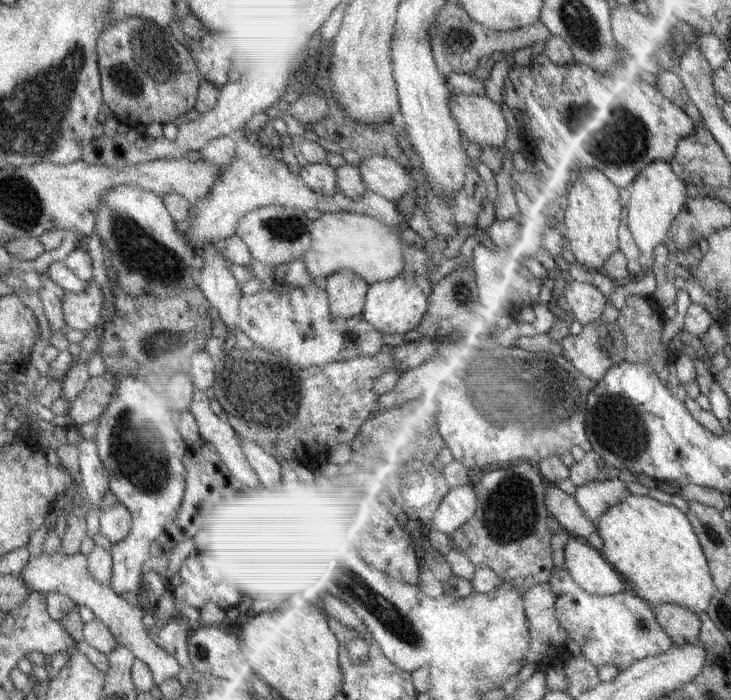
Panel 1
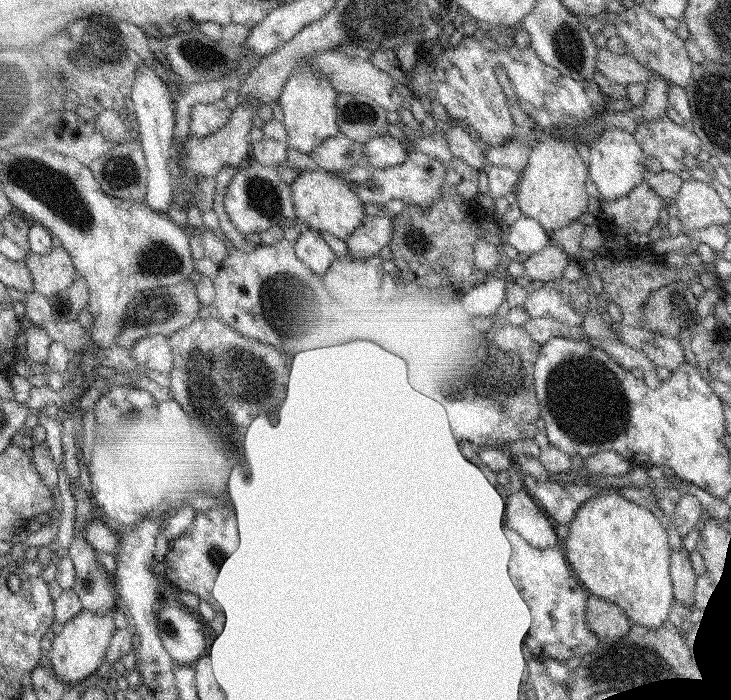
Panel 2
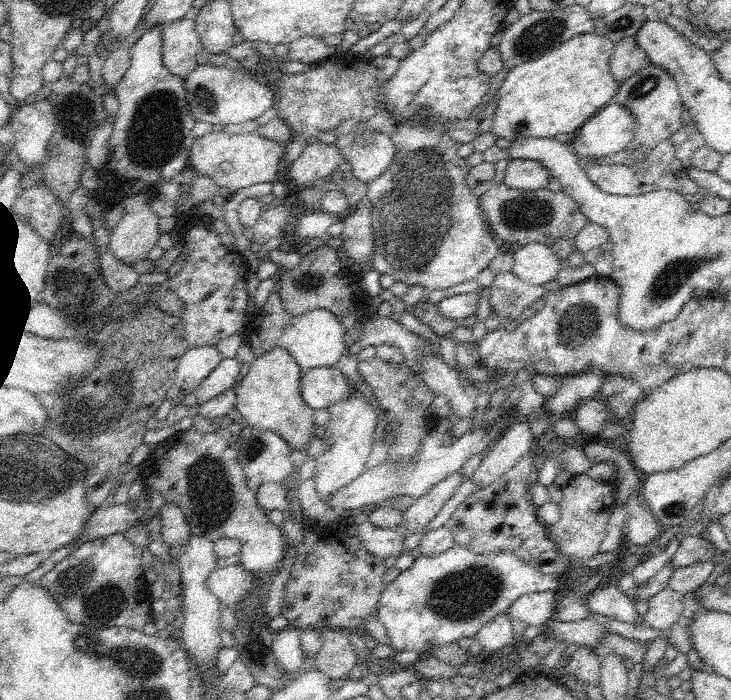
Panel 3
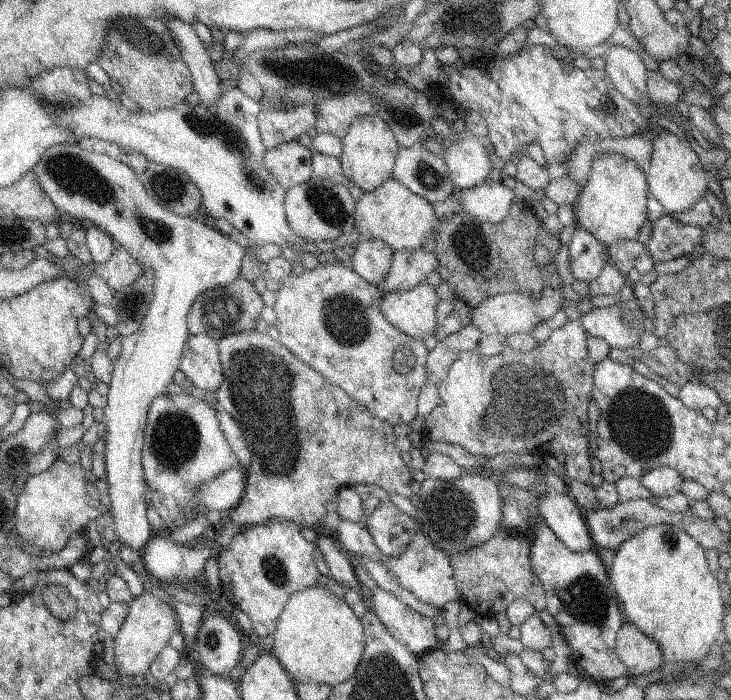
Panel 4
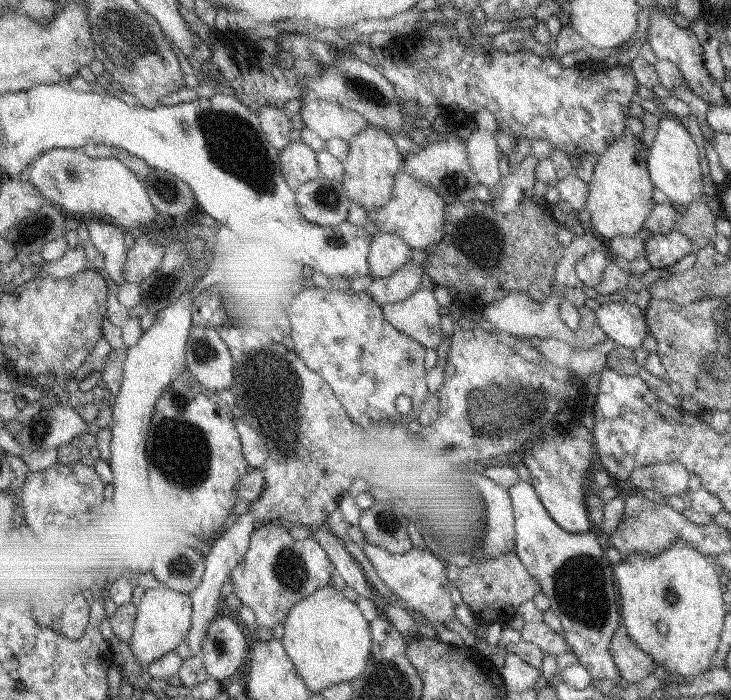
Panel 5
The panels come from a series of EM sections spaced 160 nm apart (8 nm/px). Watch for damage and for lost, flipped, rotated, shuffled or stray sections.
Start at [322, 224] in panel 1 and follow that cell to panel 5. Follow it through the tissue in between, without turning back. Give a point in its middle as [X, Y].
[416, 213]

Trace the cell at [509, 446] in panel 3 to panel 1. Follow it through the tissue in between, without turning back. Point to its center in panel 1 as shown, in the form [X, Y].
[228, 443]

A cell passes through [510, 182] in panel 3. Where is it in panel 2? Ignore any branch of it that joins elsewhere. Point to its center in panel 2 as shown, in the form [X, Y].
[559, 502]

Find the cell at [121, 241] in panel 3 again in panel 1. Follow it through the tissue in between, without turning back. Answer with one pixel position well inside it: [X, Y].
[476, 118]

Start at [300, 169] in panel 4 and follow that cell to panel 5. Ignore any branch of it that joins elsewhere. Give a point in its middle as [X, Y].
[300, 164]

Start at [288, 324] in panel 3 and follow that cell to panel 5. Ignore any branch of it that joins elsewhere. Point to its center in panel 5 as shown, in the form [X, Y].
[419, 317]

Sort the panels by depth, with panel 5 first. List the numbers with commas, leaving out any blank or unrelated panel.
5, 4, 2, 1, 3

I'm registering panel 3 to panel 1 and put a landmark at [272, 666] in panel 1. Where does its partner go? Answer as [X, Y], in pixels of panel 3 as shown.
[695, 443]

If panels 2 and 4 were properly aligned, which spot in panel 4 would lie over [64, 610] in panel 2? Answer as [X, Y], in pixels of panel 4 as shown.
[106, 618]

